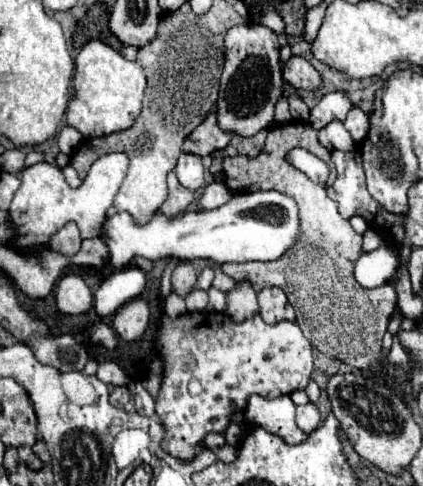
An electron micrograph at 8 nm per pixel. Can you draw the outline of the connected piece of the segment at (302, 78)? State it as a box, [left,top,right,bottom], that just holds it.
[284,57,322,91]

